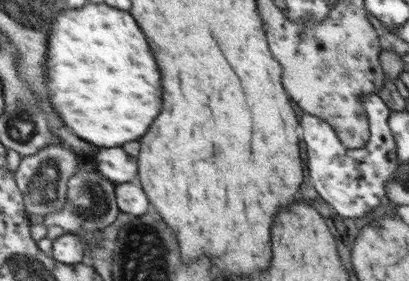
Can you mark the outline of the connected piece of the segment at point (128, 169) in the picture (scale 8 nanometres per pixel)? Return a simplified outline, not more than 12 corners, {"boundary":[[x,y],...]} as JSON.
{"boundary":[[120,147],[100,149],[92,164],[111,182],[138,175],[136,159]]}

